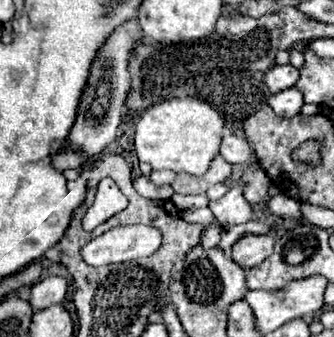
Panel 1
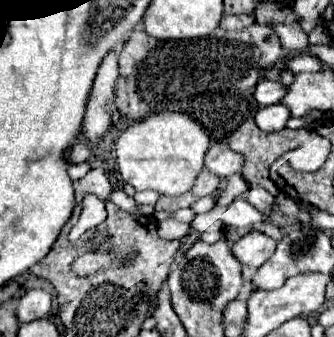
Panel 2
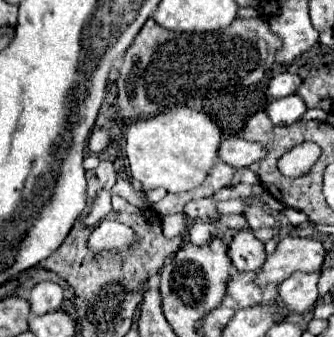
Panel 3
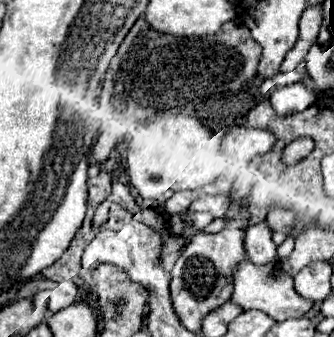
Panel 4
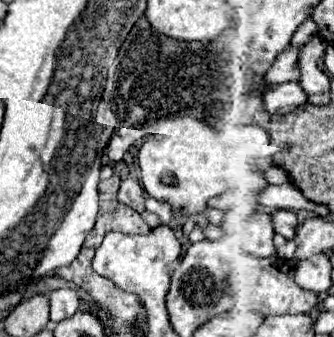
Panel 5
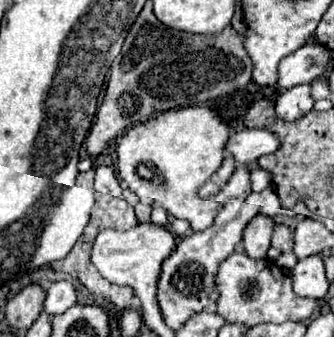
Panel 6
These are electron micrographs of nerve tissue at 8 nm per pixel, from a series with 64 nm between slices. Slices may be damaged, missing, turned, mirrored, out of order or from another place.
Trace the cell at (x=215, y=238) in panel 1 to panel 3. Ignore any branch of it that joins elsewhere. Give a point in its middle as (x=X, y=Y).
(x=199, y=234)

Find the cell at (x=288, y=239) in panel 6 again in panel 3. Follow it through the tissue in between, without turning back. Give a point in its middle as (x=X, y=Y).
(x=259, y=219)

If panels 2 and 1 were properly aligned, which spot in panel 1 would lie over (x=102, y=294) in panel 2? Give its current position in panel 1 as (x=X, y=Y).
(x=120, y=279)

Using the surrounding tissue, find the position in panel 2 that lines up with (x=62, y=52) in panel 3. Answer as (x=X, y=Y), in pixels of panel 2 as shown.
(x=53, y=59)

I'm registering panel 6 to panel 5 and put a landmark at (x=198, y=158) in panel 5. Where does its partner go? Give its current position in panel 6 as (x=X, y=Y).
(x=176, y=148)

